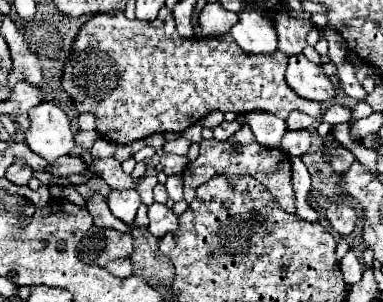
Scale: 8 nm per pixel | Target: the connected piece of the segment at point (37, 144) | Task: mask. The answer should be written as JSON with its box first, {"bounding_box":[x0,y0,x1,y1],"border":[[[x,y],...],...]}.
{"bounding_box":[26,102,74,162],"border":[[[40,102],[28,116],[30,128],[26,132],[26,144],[34,154],[42,156],[46,162],[54,162],[74,148],[74,132],[64,110],[52,102]]]}

